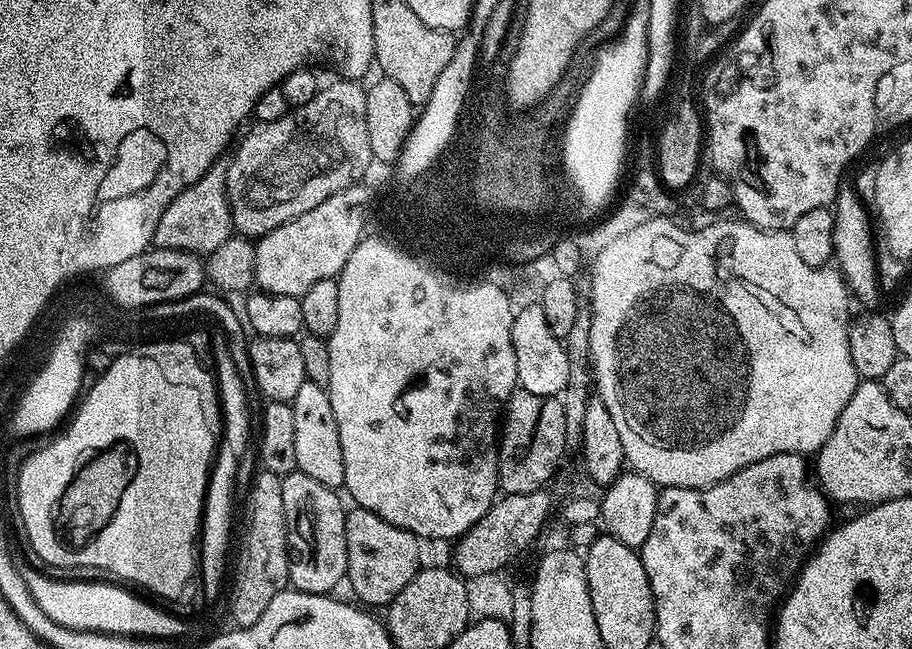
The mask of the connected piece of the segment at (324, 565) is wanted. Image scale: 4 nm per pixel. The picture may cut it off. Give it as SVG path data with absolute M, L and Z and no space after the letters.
M300 471L290 473L282 479L282 507L286 509L288 531L288 582L297 592L306 594L332 594L348 575L346 558L346 507L333 489L314 482L310 474Z

